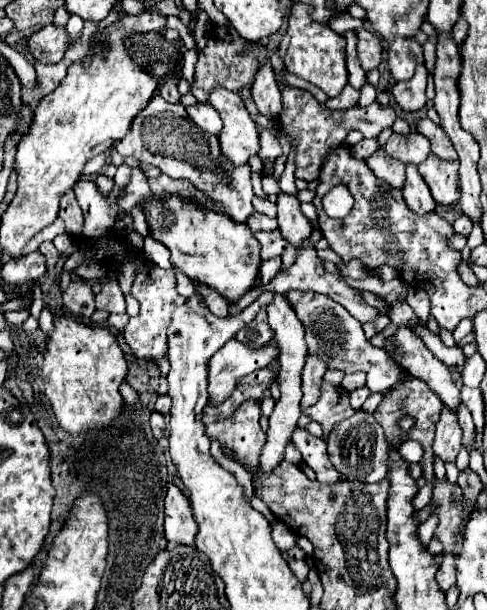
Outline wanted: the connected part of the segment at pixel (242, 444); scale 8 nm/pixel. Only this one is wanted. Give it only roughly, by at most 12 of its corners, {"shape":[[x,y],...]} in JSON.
{"shape":[[245,401],[217,435],[251,473],[265,433],[259,403]]}

